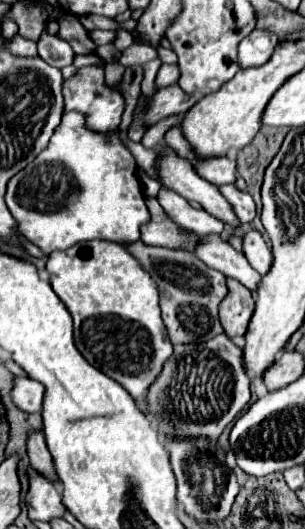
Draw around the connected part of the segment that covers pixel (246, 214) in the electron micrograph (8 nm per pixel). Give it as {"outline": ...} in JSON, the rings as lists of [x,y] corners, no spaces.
{"outline":[[[228,184],[228,186],[220,186],[220,192],[222,196],[230,202],[236,218],[240,222],[252,222],[254,216],[256,216],[256,204],[252,200],[252,196],[248,192],[242,192],[238,190],[234,184]]]}

